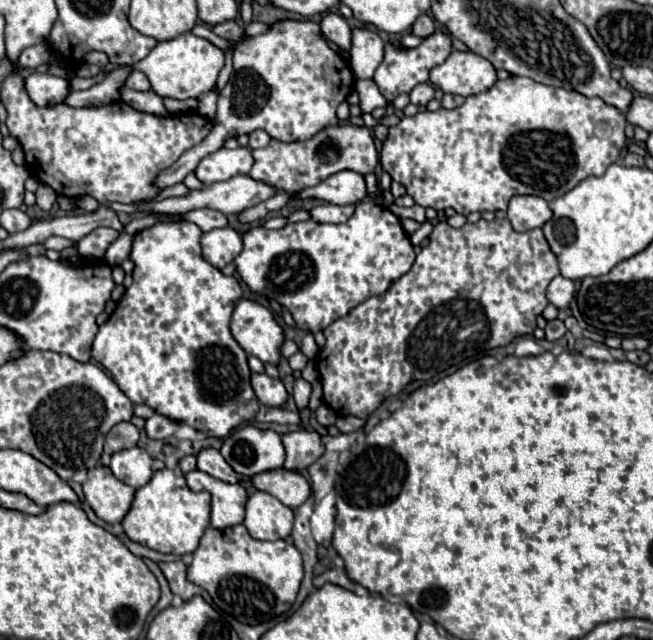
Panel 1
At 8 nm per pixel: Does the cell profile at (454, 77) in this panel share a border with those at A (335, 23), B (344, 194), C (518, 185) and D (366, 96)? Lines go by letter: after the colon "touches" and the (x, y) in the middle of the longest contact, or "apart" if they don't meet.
A: apart
B: apart
C: touches (482, 91)
D: apart

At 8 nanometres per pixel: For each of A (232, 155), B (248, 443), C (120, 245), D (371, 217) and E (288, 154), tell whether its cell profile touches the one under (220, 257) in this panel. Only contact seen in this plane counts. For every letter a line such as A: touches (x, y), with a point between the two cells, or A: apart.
A: apart
B: apart
C: apart
D: touches (242, 248)
E: apart

